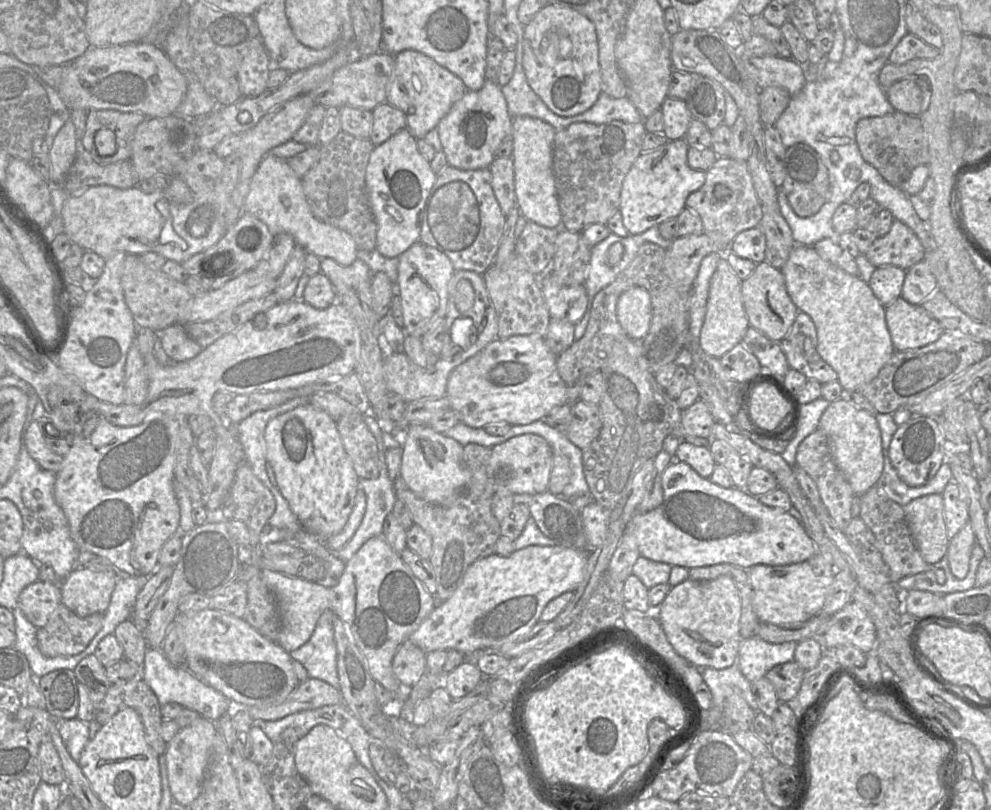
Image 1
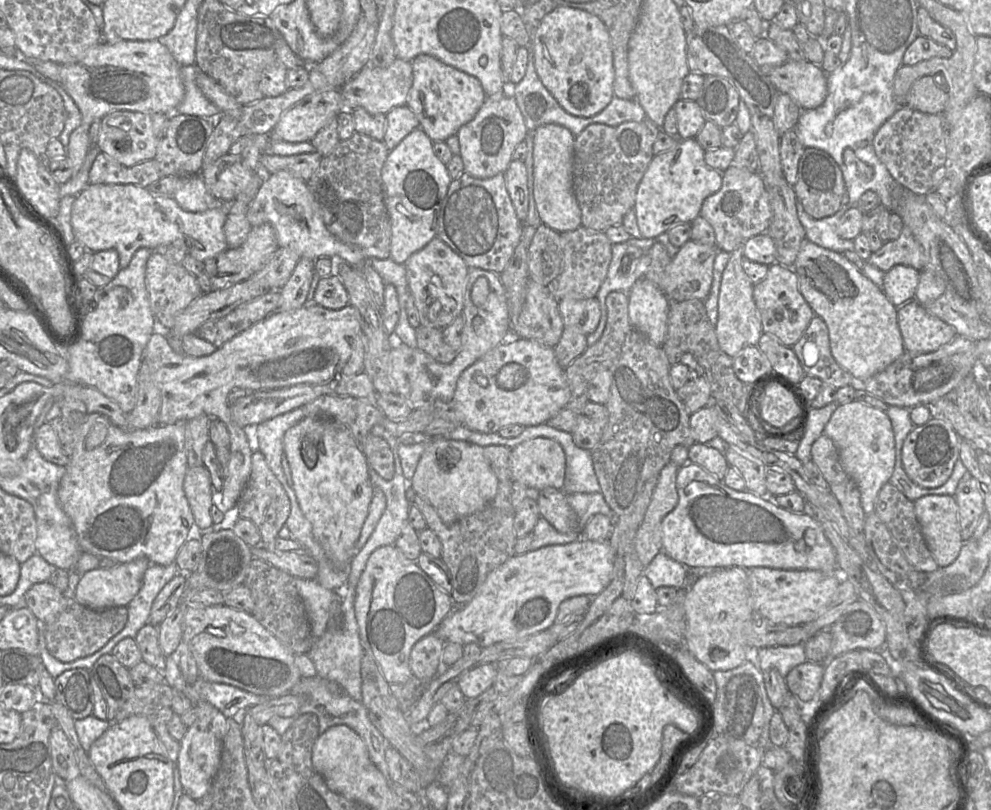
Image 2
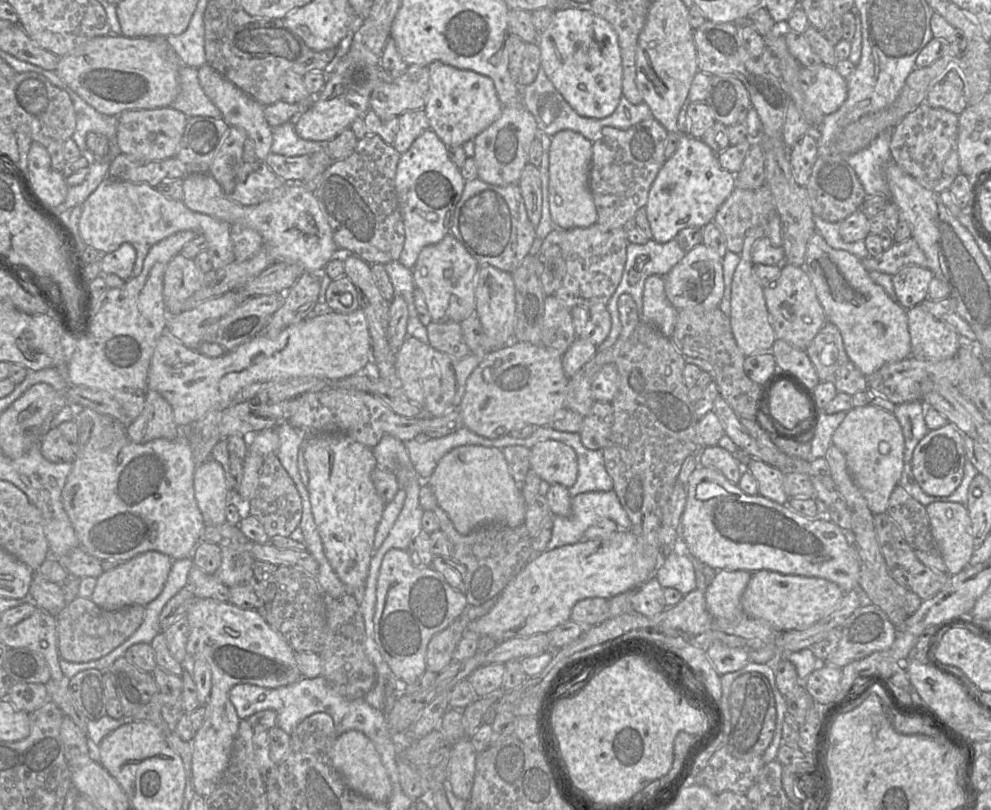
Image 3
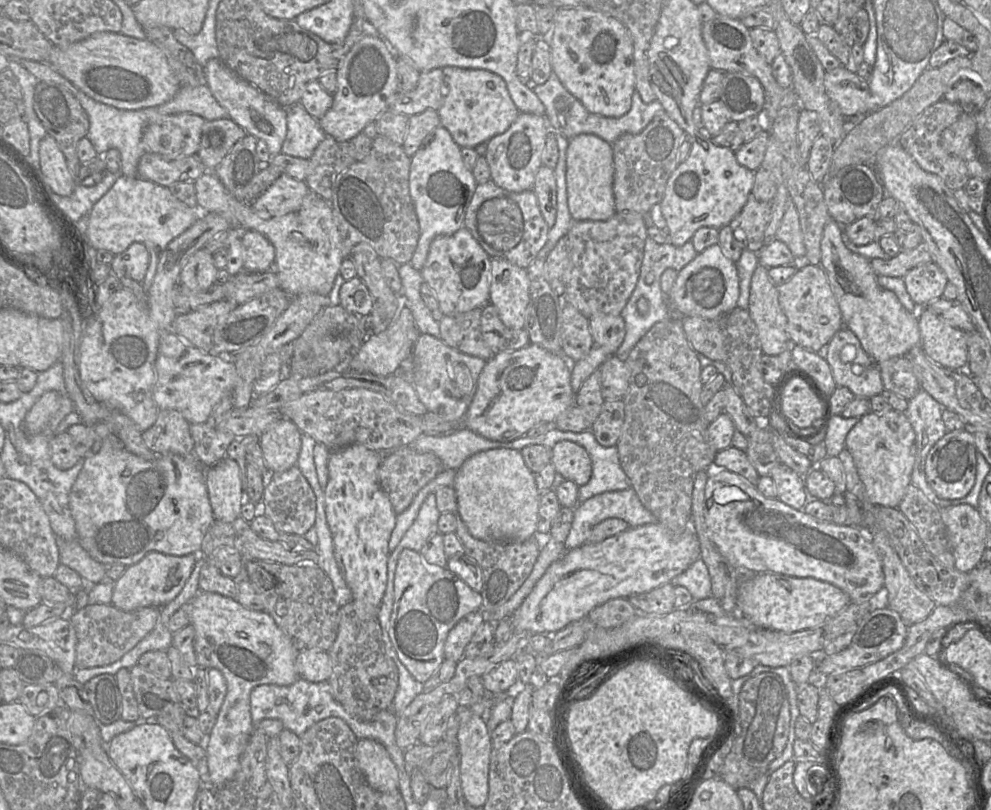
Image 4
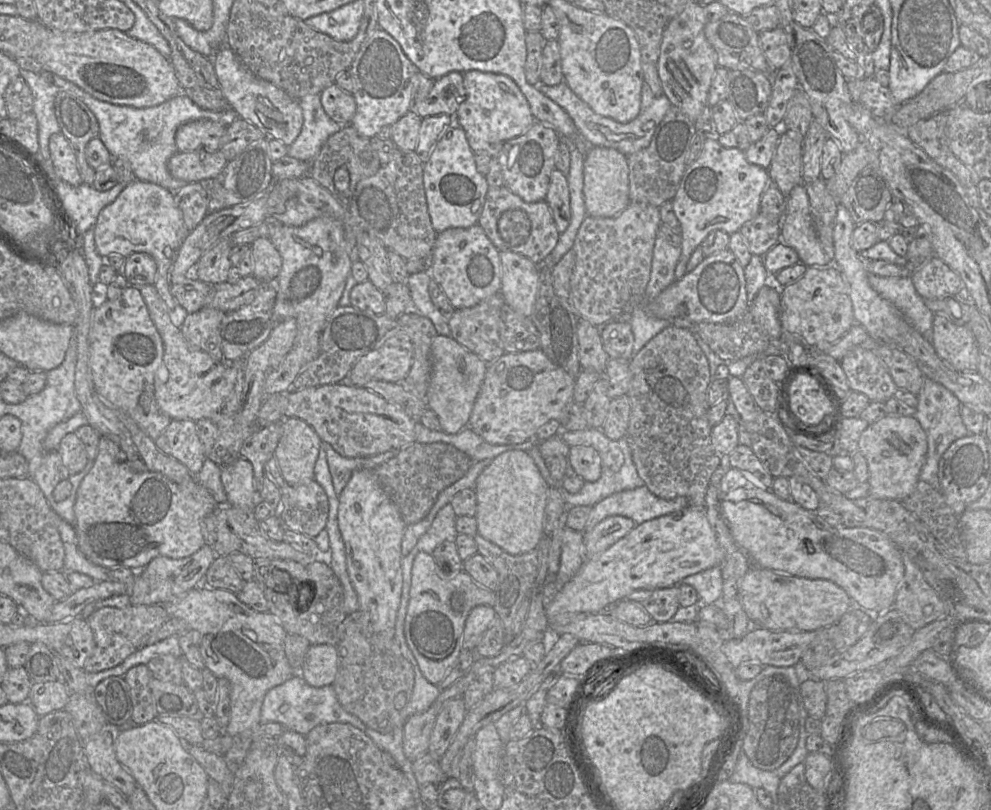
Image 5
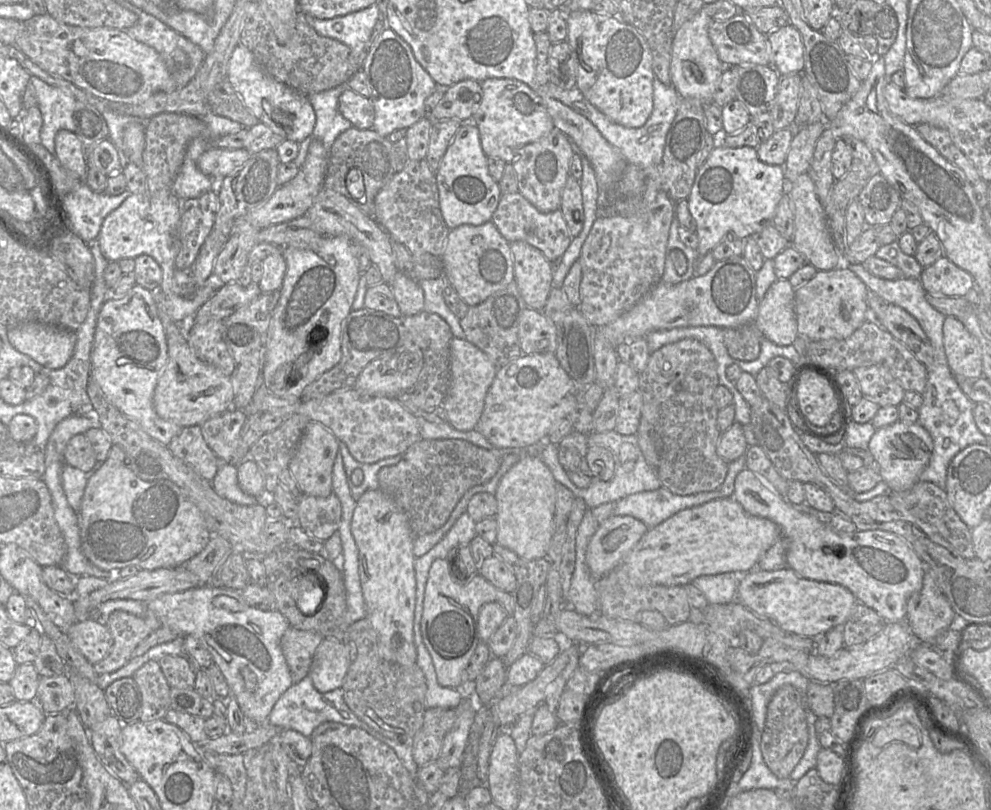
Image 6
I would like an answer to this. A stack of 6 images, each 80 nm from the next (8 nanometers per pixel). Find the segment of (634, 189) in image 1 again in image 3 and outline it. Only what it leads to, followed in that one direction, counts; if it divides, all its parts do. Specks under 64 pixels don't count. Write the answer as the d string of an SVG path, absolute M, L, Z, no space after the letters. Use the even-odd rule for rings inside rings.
M679 134L681 137L675 152L666 159L658 172L649 191L647 203L644 207L649 223L651 237L657 242L669 242L674 240L682 229L697 226L703 227L713 222L720 206L736 188L735 174L725 170L718 161L718 153L714 152L701 138Z

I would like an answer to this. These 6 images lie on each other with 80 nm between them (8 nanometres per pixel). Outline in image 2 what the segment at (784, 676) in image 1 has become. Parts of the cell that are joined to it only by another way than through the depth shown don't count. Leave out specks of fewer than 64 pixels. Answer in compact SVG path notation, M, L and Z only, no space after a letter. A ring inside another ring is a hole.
M806 661L785 676L788 690L800 701L810 701L818 692L824 673L822 663Z

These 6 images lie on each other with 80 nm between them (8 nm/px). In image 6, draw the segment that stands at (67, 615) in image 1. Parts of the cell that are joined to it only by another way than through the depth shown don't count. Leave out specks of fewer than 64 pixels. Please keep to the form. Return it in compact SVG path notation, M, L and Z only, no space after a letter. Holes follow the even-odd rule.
M124 611L113 612L104 624L112 635L113 646L103 660L93 665L99 675L115 672L126 665L137 646L162 626L161 621L151 612L138 617Z

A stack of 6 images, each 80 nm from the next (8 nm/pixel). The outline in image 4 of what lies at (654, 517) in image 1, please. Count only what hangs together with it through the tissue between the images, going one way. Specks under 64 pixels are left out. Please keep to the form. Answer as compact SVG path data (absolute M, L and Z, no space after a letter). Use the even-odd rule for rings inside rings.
M722 470L713 475L707 474L704 487L704 516L708 538L735 571L768 571L819 579L837 586L855 603L867 602L883 589L882 563L872 544L872 533L869 529L820 521L778 498L766 497L757 489L756 483L739 474L729 470Z

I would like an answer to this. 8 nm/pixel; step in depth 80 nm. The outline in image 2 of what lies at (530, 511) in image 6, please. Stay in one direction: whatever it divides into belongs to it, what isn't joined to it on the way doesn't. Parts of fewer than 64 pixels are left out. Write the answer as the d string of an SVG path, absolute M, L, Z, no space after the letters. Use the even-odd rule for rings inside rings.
M428 440L412 478L410 489L431 504L446 523L456 522L484 509L496 496L499 480L484 456L484 448L465 441Z

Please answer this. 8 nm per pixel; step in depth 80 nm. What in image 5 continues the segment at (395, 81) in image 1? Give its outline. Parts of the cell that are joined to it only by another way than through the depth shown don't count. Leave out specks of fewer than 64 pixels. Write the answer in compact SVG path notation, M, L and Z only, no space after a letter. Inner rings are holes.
M472 70L463 73L463 85L466 97L452 118L464 130L474 153L496 158L504 143L523 135L536 122L526 98L511 78Z

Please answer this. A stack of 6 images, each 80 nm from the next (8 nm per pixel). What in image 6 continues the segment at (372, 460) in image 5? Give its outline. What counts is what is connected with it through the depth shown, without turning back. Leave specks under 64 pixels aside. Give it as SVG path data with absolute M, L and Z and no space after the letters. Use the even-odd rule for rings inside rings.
M341 442L338 455L342 457L351 492L356 500L365 491L380 489L378 472L383 467L396 465L402 458L402 455L396 455L372 464L362 463L355 460L346 445Z

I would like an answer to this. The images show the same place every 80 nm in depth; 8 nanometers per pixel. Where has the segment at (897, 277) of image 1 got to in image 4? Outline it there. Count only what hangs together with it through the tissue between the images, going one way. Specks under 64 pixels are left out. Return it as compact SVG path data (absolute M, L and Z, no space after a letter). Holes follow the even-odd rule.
M934 262L916 266L903 277L906 290L918 306L926 306L942 297L948 278Z

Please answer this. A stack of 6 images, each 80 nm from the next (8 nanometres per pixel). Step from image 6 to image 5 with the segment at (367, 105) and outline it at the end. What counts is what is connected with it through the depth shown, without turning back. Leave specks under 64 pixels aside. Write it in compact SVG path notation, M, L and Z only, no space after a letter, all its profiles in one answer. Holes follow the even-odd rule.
M332 85L320 94L321 104L327 115L334 121L349 125L356 113L356 102L352 94Z

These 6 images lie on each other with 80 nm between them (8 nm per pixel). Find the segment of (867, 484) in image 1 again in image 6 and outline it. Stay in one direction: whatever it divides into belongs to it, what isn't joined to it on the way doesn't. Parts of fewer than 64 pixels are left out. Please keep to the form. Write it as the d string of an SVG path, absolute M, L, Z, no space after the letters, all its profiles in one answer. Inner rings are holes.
M899 420L876 429L867 450L874 458L881 482L887 485L890 492L899 493L911 489L918 482L930 460L933 440L919 423L907 424Z

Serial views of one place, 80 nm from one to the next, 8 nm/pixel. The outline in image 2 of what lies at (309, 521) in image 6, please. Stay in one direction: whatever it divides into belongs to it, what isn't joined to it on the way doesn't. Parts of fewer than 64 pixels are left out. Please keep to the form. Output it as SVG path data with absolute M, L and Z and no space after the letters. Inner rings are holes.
M254 451L252 455L251 473L236 507L239 517L252 521L260 532L264 546L272 549L274 541L280 538L279 532L285 526L290 514L290 499L280 481L269 468L265 457L259 451Z

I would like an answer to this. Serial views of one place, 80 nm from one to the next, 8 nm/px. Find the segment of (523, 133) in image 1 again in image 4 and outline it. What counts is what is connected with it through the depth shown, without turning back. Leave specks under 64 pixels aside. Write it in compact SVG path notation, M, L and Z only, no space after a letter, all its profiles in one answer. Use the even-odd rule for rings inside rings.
M591 134L569 139L566 157L567 205L574 221L604 221L616 213L613 194L614 160L612 145Z

